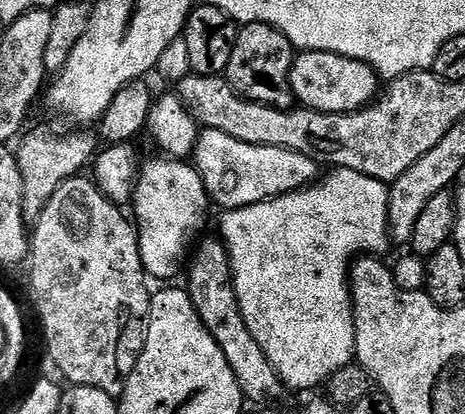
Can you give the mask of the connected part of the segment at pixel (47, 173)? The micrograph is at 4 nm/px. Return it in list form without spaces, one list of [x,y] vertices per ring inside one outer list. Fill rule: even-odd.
[[[77,128],[75,132],[65,135],[62,140],[53,140],[52,134],[47,130],[28,131],[23,137],[19,148],[16,147],[17,163],[23,180],[23,216],[26,223],[36,224],[47,200],[55,196],[55,192],[68,178],[78,177],[81,170],[94,161],[98,151],[99,142],[96,135]]]

